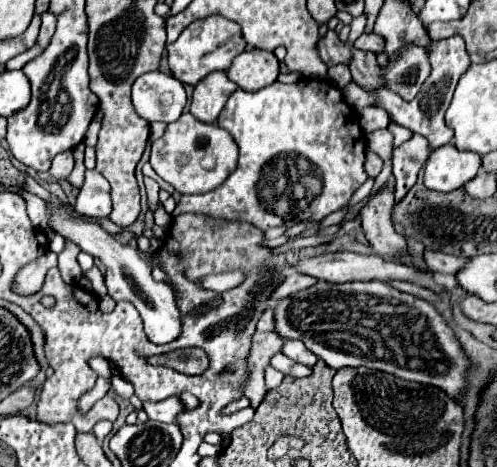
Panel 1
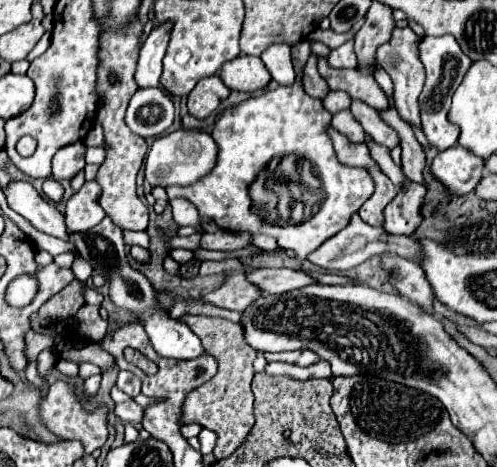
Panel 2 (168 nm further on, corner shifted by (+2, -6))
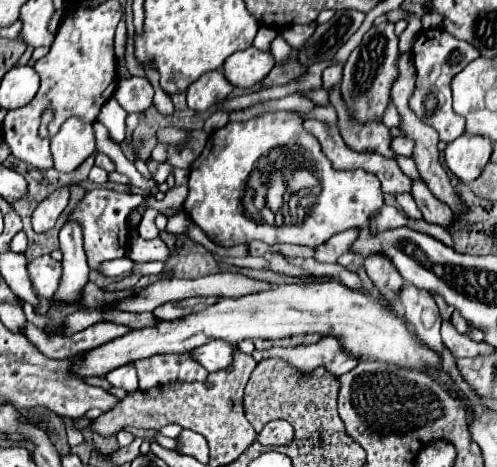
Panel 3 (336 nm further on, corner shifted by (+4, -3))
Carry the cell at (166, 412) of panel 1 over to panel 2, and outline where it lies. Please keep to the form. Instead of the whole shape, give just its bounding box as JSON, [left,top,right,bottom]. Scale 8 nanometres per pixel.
[115,401,143,423]

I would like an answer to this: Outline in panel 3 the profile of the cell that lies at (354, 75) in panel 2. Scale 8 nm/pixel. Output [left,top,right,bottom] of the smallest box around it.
[329,88,397,158]

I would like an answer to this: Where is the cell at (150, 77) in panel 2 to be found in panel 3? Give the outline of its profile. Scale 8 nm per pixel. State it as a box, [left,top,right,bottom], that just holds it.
[113,78,153,114]

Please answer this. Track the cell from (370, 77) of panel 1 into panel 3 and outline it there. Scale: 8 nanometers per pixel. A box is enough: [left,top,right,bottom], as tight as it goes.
[413,180,453,230]

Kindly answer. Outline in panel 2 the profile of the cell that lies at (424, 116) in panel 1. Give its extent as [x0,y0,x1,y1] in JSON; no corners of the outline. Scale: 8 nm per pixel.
[419,35,471,151]

